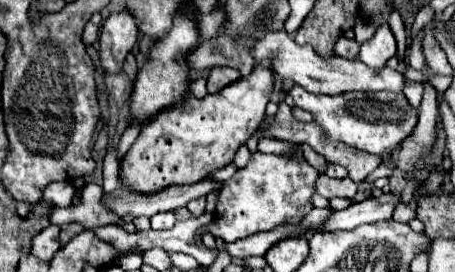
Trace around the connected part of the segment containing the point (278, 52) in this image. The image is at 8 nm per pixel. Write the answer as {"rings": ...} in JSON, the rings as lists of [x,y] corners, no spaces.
{"rings":[[[271,31],[265,35],[265,39],[257,41],[253,47],[253,57],[257,61],[263,61],[267,57],[273,59],[273,69],[283,79],[291,79],[295,85],[303,87],[311,93],[323,93],[323,95],[337,95],[337,93],[349,93],[349,91],[403,91],[405,79],[395,69],[369,69],[359,59],[345,59],[345,57],[319,57],[309,45],[297,45],[293,37],[285,31]]]}

